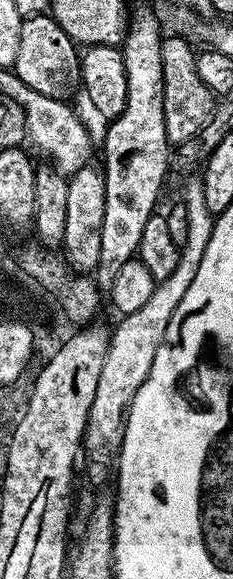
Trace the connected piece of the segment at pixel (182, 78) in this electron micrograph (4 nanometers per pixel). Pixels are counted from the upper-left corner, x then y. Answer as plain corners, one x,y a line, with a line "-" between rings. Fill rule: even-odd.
178,34
166,35
162,42
161,60
163,76
163,106
162,112
165,118
165,132
168,145
178,146
187,140
194,139
204,125
211,118
214,111
215,94
196,74
196,51
191,48
192,43

